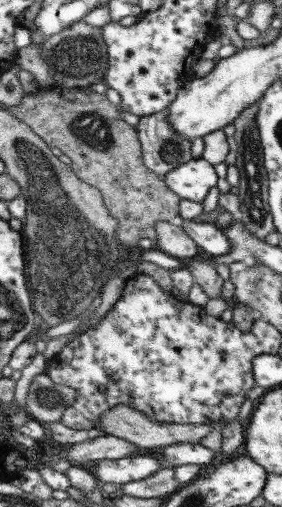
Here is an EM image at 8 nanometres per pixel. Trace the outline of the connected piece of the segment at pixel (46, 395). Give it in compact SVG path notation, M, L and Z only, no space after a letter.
M46 374L32 377L26 395L26 411L42 424L59 422L63 410L74 401L74 389L53 383Z

